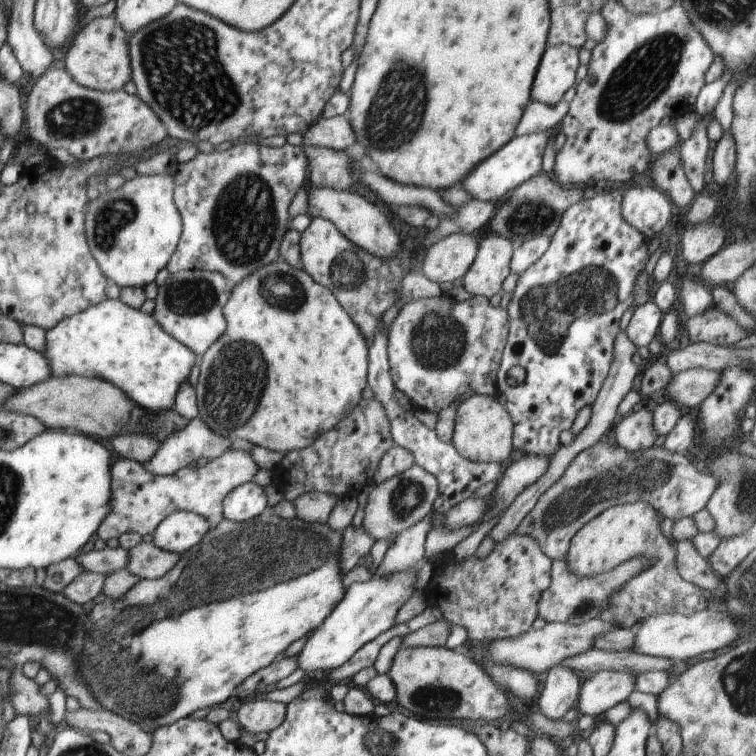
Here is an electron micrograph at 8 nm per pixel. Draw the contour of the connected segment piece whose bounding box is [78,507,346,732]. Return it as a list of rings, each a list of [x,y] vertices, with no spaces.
[[[267,507],[261,515],[252,520],[238,523],[230,519],[222,519],[220,524],[210,529],[203,541],[194,546],[188,552],[182,553],[180,562],[168,572],[157,579],[140,579],[120,598],[120,600],[108,599],[107,596],[98,596],[94,604],[90,604],[90,614],[86,616],[86,633],[83,652],[87,662],[82,663],[80,676],[88,682],[90,694],[98,698],[102,709],[110,710],[120,716],[140,725],[142,730],[151,732],[159,726],[174,724],[200,708],[214,708],[230,698],[235,690],[255,672],[266,668],[275,661],[274,658],[284,652],[292,642],[304,638],[310,630],[317,629],[322,621],[334,610],[336,604],[344,598],[346,586],[342,587],[342,570],[340,570],[340,544],[342,544],[342,533],[334,532],[327,524],[314,524],[302,519],[282,519],[276,516],[271,508]]]

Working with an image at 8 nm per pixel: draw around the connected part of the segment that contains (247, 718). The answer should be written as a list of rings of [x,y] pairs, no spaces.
[[[258,698],[243,703],[233,717],[247,734],[269,733],[283,723],[286,712],[286,703]]]

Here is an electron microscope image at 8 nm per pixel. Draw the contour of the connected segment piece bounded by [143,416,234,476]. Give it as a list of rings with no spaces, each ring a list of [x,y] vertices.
[[[198,416],[191,419],[190,424],[186,428],[172,432],[164,440],[164,444],[158,449],[156,456],[143,466],[152,474],[170,476],[174,472],[180,471],[181,468],[188,467],[189,465],[193,466],[199,458],[206,462],[218,458],[224,452],[230,451],[231,445],[234,444],[233,442],[234,440],[230,440],[230,438],[224,438],[224,436],[212,432]]]

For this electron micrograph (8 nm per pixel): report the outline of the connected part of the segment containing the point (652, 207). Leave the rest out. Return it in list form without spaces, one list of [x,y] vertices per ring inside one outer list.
[[[629,184],[622,190],[622,218],[648,240],[660,235],[672,218],[668,195],[653,185]]]

